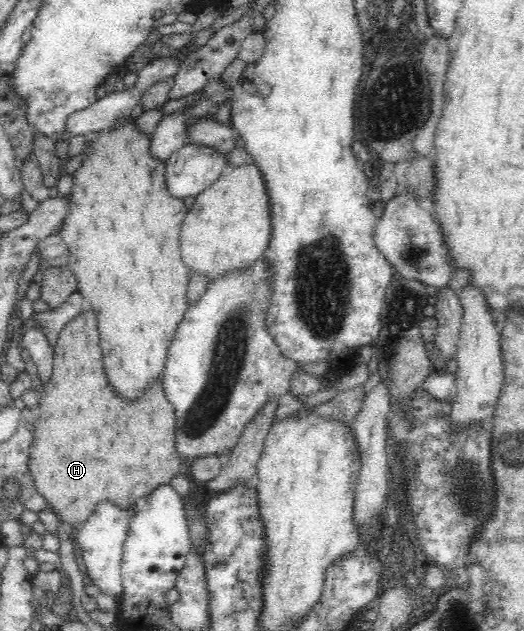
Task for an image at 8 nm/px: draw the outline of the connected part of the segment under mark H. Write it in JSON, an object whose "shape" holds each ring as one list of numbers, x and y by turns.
{"shape":[[88,305,83,307,82,311,71,321,65,325,58,336,58,341,53,353,53,372,49,381,43,384,44,395,40,398,39,407,35,411,37,420,34,423,31,446,29,450,28,467,31,476,33,477,33,484,37,489,37,493,47,501,47,508,51,508,52,512,57,516,61,523,68,524,71,528,79,527,79,524,84,523,89,516,94,513,96,506,103,501,113,502,117,509,125,510,131,507,135,508,140,505,148,494,151,494,158,486,170,484,172,478,179,473,185,471,183,458,176,449,175,442,175,413,173,412,173,405,169,404,163,391,162,381,157,381,151,385,147,394,139,400,139,402,127,402,121,400,113,388,109,386,105,372,103,372,103,358,100,347,99,333,97,330,97,319,93,309]]}

